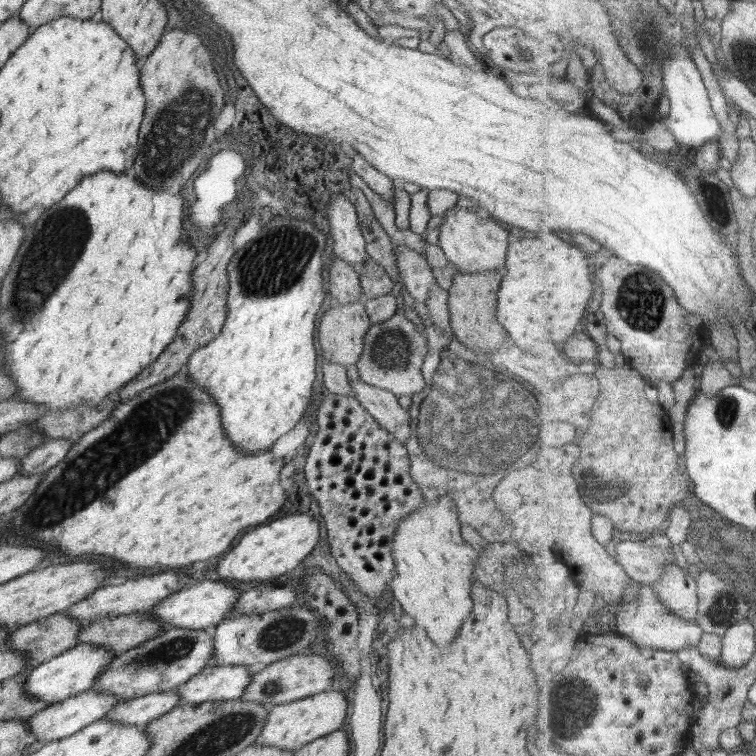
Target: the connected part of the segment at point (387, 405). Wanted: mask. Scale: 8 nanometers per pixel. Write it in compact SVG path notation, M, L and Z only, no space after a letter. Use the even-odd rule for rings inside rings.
M361 379L349 382L359 403L400 442L410 436L410 413L400 407L398 397L385 388L378 388L362 382Z

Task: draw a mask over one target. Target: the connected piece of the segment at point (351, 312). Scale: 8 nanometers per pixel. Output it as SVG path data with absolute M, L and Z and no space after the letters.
M362 298L347 305L333 304L329 310L322 314L322 318L318 322L320 324L318 326L318 342L320 342L320 348L323 350L324 363L330 361L346 368L350 364L355 364L360 358L363 351L364 337L371 326L371 320L364 303L365 299Z

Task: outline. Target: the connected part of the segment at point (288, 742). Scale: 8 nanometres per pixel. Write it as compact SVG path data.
M332 689L282 705L273 705L266 724L253 742L256 746L277 746L282 750L295 750L301 746L336 732L344 726L349 698Z

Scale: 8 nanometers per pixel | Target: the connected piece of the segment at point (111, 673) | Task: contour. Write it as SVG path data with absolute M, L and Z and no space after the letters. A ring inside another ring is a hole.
M167 629L130 650L118 653L116 658L108 663L108 668L96 678L91 690L96 693L116 695L122 701L176 690L210 666L213 657L213 638L212 634L204 629Z

